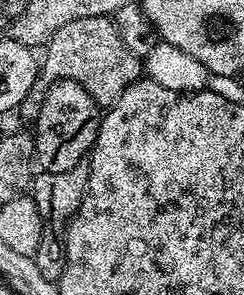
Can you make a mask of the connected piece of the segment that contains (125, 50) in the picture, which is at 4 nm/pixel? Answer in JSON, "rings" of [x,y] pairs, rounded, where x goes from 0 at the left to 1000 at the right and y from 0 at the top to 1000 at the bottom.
{"rings":[[[352,54],[316,61],[299,75],[266,75],[266,88],[238,95],[193,139],[184,173],[193,173],[193,193],[180,203],[172,193],[143,247],[135,292],[119,305],[119,319],[102,319],[102,332],[70,369],[70,390],[111,414],[139,414],[156,397],[168,353],[189,339],[193,308],[242,271],[295,271],[352,292],[406,285],[402,349],[451,359],[480,346],[480,332],[496,332],[496,319],[512,319],[512,305],[529,305],[529,292],[545,292],[590,254],[590,207],[561,183],[545,183],[545,169],[529,169],[529,156],[512,156],[512,142],[496,142],[496,115],[480,115],[480,88],[455,54]]]}

